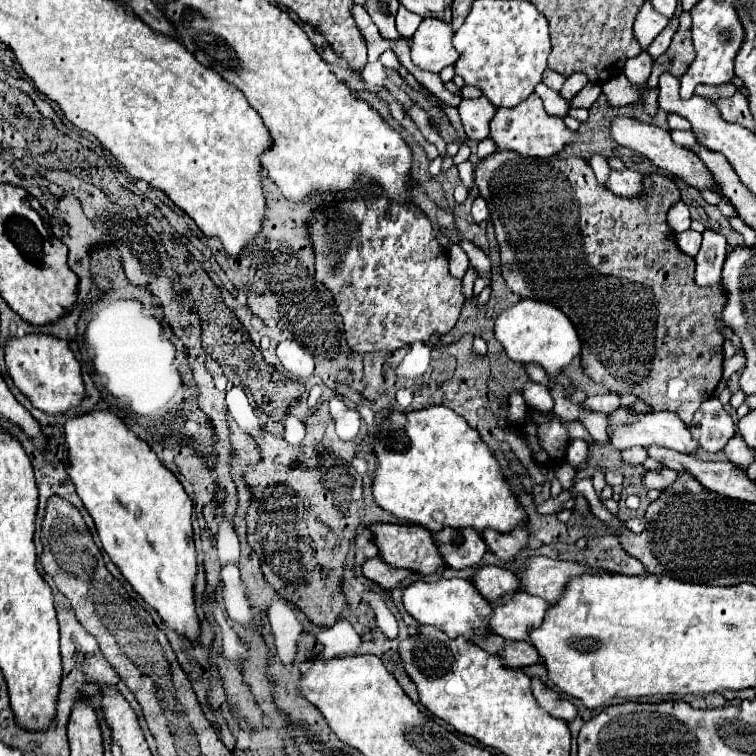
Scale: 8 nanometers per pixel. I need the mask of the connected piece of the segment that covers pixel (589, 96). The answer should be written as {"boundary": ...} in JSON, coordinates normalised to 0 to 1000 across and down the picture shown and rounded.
{"boundary":[[[778,108],[767,122],[765,122],[765,127],[757,132],[757,143],[780,143],[783,138],[786,138],[786,132],[794,127],[794,122],[796,122],[796,116],[794,116],[794,111],[783,111],[783,108]]]}

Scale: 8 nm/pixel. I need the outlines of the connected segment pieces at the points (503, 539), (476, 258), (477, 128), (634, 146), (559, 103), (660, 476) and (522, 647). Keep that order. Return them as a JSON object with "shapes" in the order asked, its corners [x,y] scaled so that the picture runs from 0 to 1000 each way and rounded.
{"shapes":[[[[683,698],[675,706],[664,706],[664,704],[651,704],[651,701],[640,701],[638,712],[643,714],[646,725],[667,743],[680,741],[683,733],[696,722],[698,717],[698,701],[696,698]]],[[[612,317],[607,323],[619,337],[622,348],[631,356],[632,366],[649,369],[649,349],[646,339],[620,317]]],[[[643,127],[624,130],[624,132],[614,130],[606,140],[606,148],[619,183],[640,185],[648,177],[648,159],[656,151],[656,146],[659,143]]],[[[817,153],[817,156],[812,156],[810,164],[807,164],[807,177],[810,177],[810,183],[812,183],[820,193],[828,193],[828,196],[833,196],[833,198],[839,198],[839,201],[852,204],[852,206],[860,209],[873,225],[892,230],[894,235],[905,238],[907,243],[913,243],[913,246],[918,246],[918,249],[944,254],[944,246],[950,246],[950,243],[944,241],[944,233],[942,233],[942,230],[934,225],[934,220],[926,214],[926,209],[923,209],[918,201],[913,201],[913,198],[907,198],[907,196],[892,190],[889,183],[886,183],[886,175],[878,172],[878,169],[870,169],[870,167],[865,167],[865,164],[847,161],[847,159],[841,159],[841,156]]],[[[712,111],[709,114],[709,124],[720,132],[720,143],[722,143],[725,151],[741,153],[741,156],[746,156],[751,151],[751,143],[754,143],[751,135],[735,119],[730,119],[730,116],[720,114],[720,111]]],[[[873,619],[873,622],[854,622],[852,630],[849,630],[849,640],[854,646],[870,646],[870,648],[878,648],[881,643],[886,643],[892,638],[897,627],[886,619]]],[[[672,849],[661,865],[669,884],[693,884],[701,878],[714,878],[714,868],[701,849]]]]}

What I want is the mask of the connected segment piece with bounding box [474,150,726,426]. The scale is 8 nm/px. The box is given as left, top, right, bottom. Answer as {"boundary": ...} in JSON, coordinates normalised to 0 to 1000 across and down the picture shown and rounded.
{"boundary":[[[653,201],[646,209],[635,212],[632,220],[627,222],[627,238],[632,246],[635,259],[646,267],[648,275],[648,286],[656,302],[656,315],[661,323],[661,339],[664,339],[664,365],[672,373],[672,381],[677,386],[683,386],[690,394],[704,394],[704,397],[720,397],[725,402],[733,402],[735,407],[741,407],[762,431],[767,452],[770,452],[770,468],[767,468],[767,479],[772,492],[791,508],[799,508],[807,519],[812,521],[839,521],[844,524],[849,532],[854,532],[862,545],[873,545],[873,542],[884,542],[899,550],[899,556],[905,556],[907,563],[915,561],[915,550],[918,545],[926,540],[926,534],[937,526],[944,524],[944,516],[950,511],[950,505],[955,503],[955,479],[958,479],[958,444],[950,437],[950,423],[955,423],[955,413],[958,413],[958,402],[960,402],[960,384],[955,376],[950,376],[947,381],[929,381],[921,378],[918,373],[918,341],[907,339],[905,333],[897,331],[894,325],[894,315],[892,307],[886,304],[884,294],[881,294],[881,280],[886,278],[889,270],[894,270],[899,265],[899,251],[892,243],[889,235],[873,230],[873,257],[865,259],[854,259],[854,262],[825,262],[825,259],[815,259],[810,257],[802,246],[791,243],[786,238],[786,228],[780,222],[780,217],[772,209],[733,209],[730,212],[704,212],[704,209],[693,209],[683,201]]]}

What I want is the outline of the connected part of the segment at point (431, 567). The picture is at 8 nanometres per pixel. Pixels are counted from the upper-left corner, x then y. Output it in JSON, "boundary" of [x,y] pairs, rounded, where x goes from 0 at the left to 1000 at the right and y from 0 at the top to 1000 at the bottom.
{"boundary":[[[489,693],[489,704],[495,709],[495,720],[500,722],[500,733],[508,743],[524,751],[540,751],[545,757],[556,757],[561,762],[577,757],[587,749],[582,730],[571,714],[571,704],[550,693]]]}

